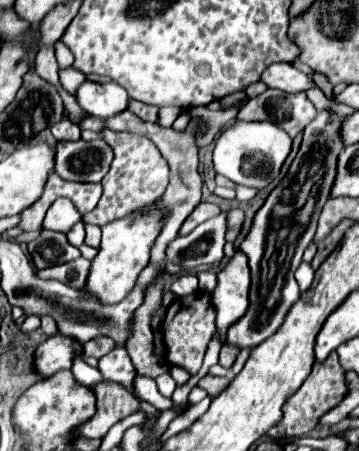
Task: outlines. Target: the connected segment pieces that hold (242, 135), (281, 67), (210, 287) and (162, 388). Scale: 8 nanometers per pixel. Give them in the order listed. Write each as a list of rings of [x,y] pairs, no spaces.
[[[235,122],[219,136],[213,152],[213,164],[217,174],[223,174],[231,182],[261,190],[279,176],[289,152],[291,138],[281,132],[281,128],[277,128],[273,122]]]
[[[283,62],[271,64],[263,72],[261,80],[269,88],[277,88],[283,92],[307,92],[307,90],[317,88],[317,84],[307,74],[297,70],[293,64],[283,64]]]
[[[201,272],[197,274],[199,280],[199,290],[212,292],[217,284],[217,275],[209,272]]]
[[[168,371],[158,376],[155,381],[158,390],[165,397],[171,397],[177,387],[176,382],[173,380]]]

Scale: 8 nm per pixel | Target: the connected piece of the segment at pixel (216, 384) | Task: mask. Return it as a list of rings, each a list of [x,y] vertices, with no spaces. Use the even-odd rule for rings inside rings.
[[[208,374],[204,376],[197,385],[205,389],[211,399],[214,399],[221,393],[221,377]]]

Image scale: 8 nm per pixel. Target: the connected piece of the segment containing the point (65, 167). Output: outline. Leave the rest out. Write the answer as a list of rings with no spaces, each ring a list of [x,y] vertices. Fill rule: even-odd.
[[[103,138],[85,142],[57,142],[55,146],[55,172],[65,180],[75,182],[101,182],[109,172],[113,150]]]

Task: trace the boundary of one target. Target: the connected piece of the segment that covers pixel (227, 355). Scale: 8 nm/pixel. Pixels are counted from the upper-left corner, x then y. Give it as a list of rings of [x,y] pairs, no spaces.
[[[223,345],[219,354],[219,364],[232,366],[240,350],[232,345]]]

